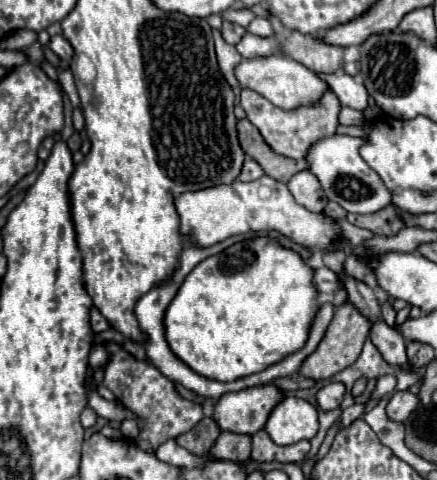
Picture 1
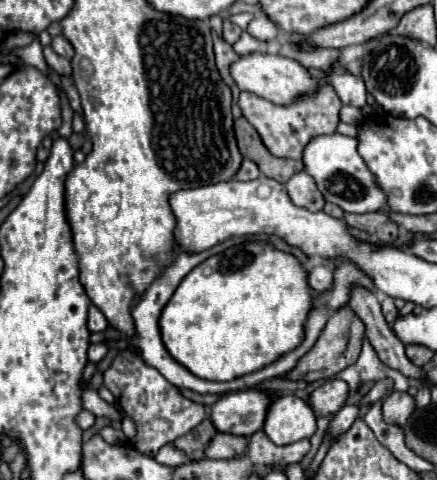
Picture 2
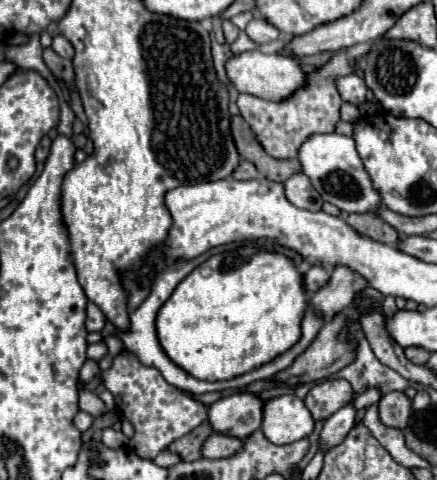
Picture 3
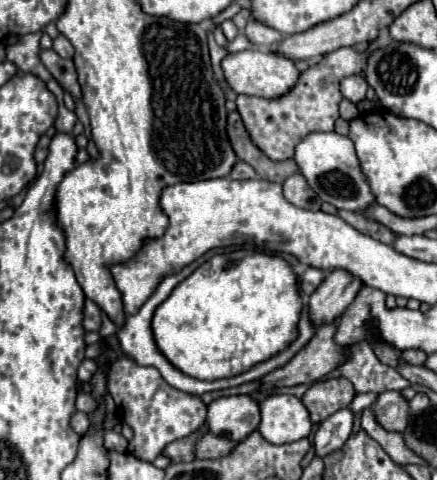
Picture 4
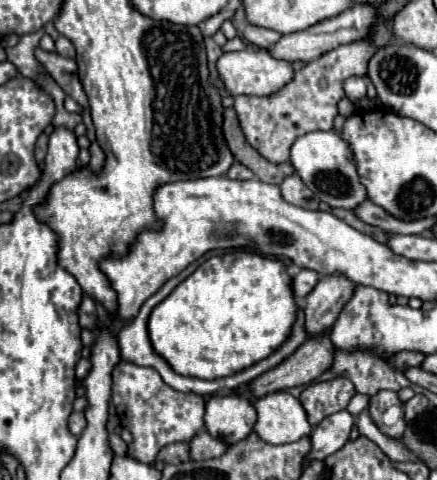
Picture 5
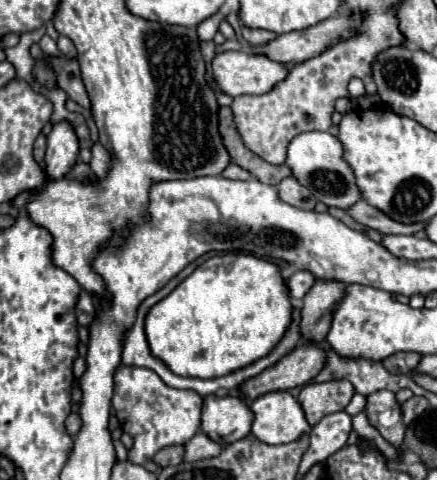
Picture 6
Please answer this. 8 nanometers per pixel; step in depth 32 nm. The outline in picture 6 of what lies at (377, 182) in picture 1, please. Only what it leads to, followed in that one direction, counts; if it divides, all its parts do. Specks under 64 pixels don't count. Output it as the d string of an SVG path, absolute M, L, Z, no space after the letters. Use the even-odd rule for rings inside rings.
M304 132L296 136L288 146L286 164L292 168L292 174L300 180L300 184L304 184L308 190L314 190L314 196L328 206L346 210L362 200L354 172L344 160L344 146L334 132Z

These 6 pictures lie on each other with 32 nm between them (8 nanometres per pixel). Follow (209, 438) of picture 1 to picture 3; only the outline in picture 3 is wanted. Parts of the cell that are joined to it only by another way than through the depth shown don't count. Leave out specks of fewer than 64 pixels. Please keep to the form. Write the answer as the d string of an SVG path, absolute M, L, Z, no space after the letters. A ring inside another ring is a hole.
M206 420L206 422L202 422L198 428L194 428L190 434L174 440L168 448L170 448L172 452L180 454L184 462L194 462L194 460L202 458L200 450L202 450L202 444L206 442L206 438L208 438L210 434L212 434L212 426L210 426L210 422Z

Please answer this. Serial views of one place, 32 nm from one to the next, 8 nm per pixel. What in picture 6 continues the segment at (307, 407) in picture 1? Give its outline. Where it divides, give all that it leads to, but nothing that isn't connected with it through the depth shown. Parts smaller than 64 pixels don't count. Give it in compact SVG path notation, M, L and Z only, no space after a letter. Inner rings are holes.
M270 392L250 404L254 412L252 434L266 444L288 444L310 432L304 410L288 392Z

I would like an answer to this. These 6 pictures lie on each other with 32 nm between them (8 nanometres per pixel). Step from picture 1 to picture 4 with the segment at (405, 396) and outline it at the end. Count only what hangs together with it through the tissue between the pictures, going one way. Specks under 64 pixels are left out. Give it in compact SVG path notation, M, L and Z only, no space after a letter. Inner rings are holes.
M384 392L378 394L374 402L374 414L378 422L394 432L404 432L408 422L408 400L400 392Z

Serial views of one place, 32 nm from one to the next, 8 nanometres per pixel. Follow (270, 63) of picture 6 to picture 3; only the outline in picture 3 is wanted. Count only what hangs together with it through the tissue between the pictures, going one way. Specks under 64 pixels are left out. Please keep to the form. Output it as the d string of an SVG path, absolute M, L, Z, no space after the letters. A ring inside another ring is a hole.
M252 50L252 52L234 56L226 64L226 72L228 72L228 78L232 80L232 84L238 88L238 92L254 94L258 98L266 98L272 102L284 102L284 100L292 98L292 94L296 90L300 90L308 84L306 72L300 68L300 64L294 58L280 56L280 54L264 54L260 50Z

